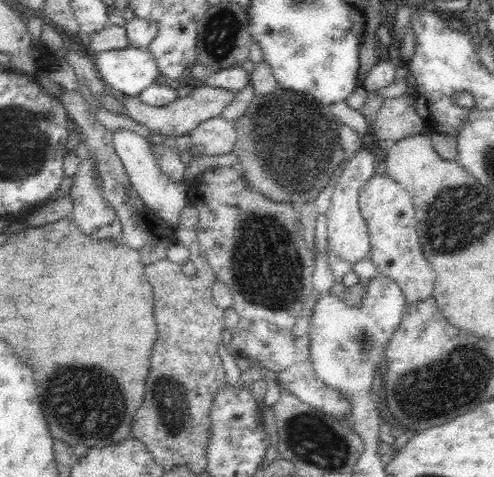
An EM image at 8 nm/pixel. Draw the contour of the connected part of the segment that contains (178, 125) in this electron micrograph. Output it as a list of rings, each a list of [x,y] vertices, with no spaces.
[[[198,82],[192,87],[185,97],[175,98],[169,105],[161,107],[149,107],[138,101],[136,96],[128,96],[124,99],[125,115],[141,123],[151,130],[153,134],[161,134],[169,137],[170,142],[174,137],[187,134],[195,129],[203,121],[221,116],[221,113],[235,101],[235,92],[220,87],[213,87],[203,82]]]

